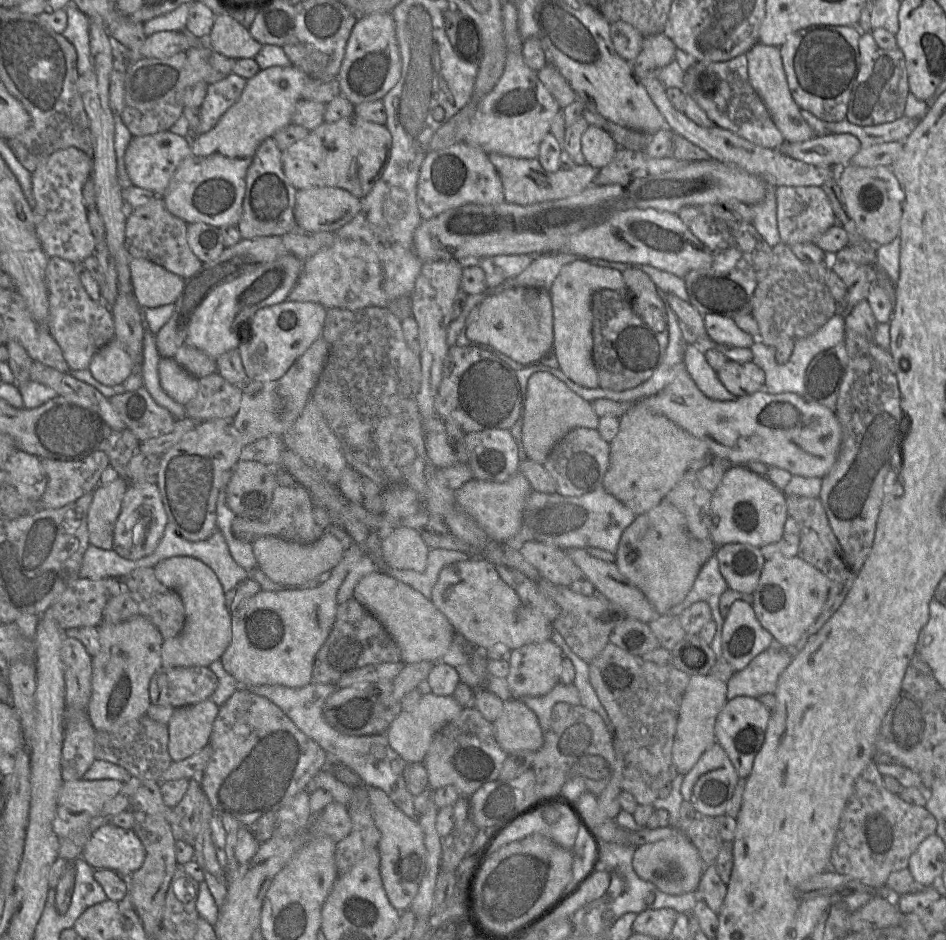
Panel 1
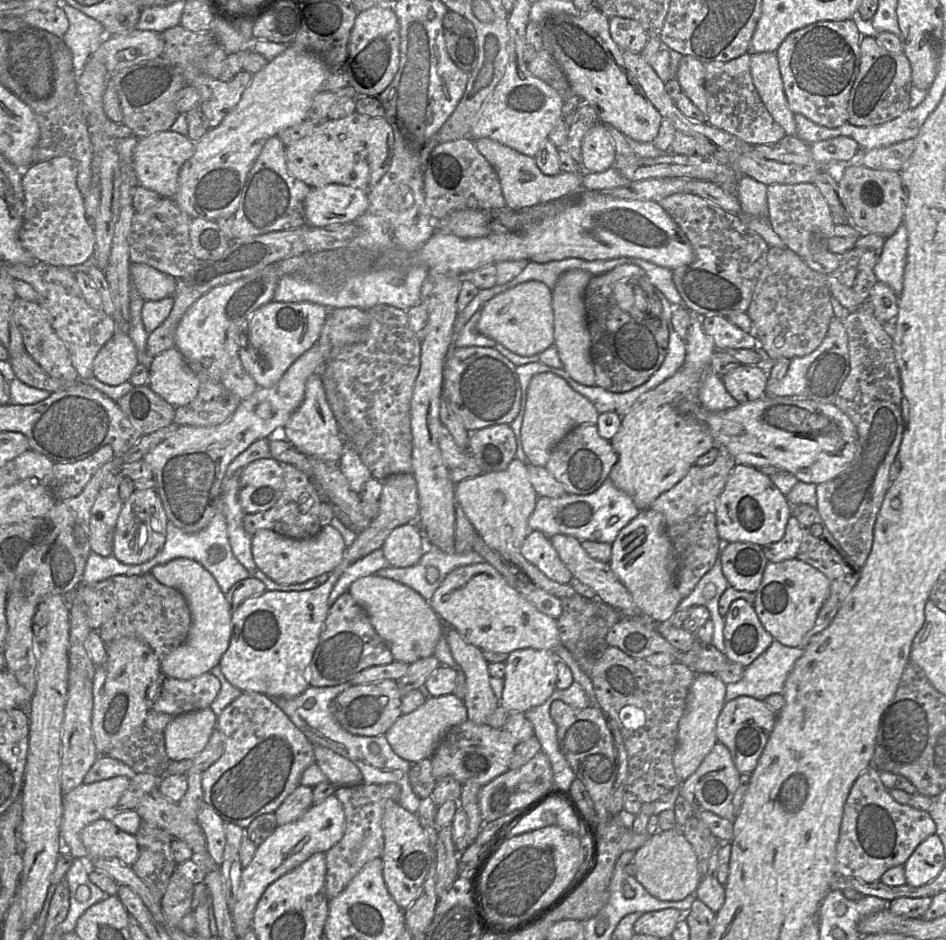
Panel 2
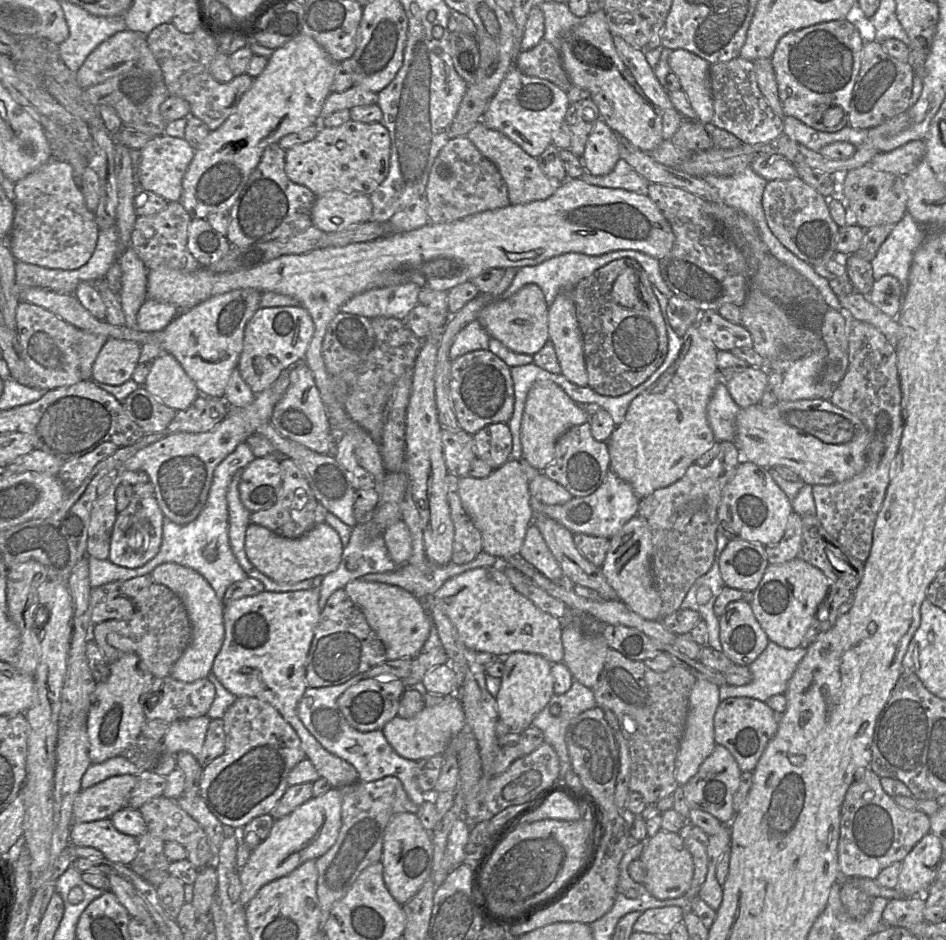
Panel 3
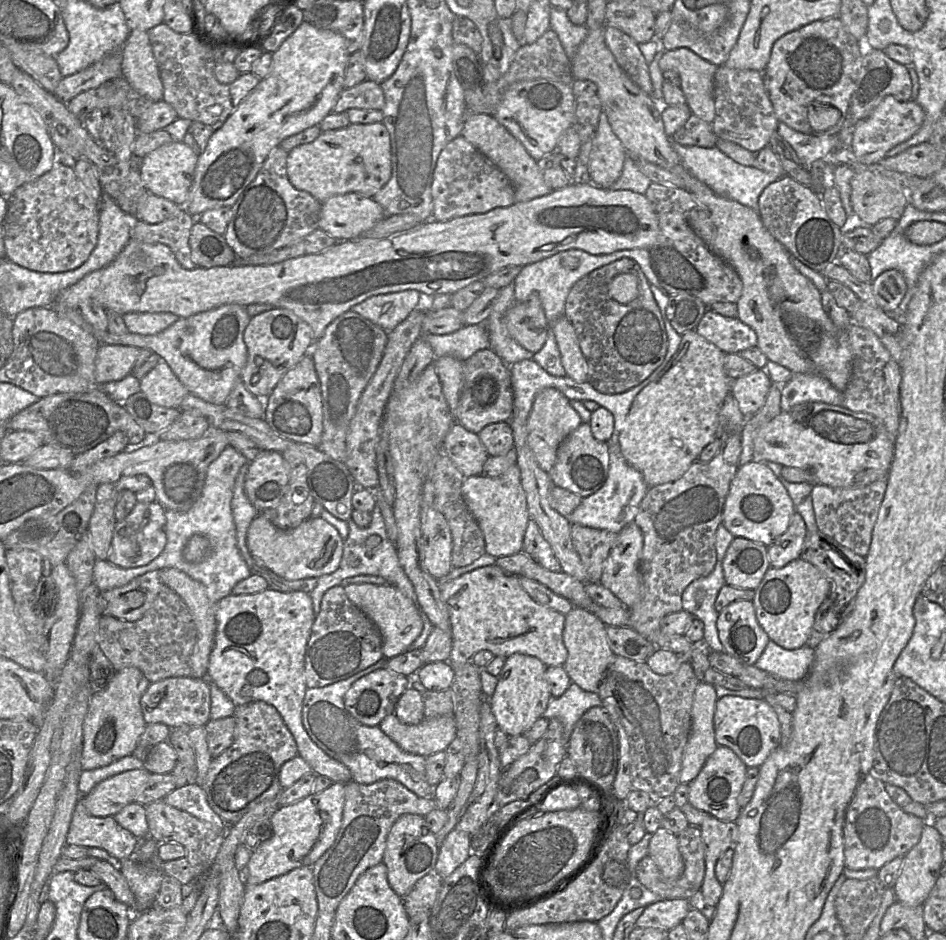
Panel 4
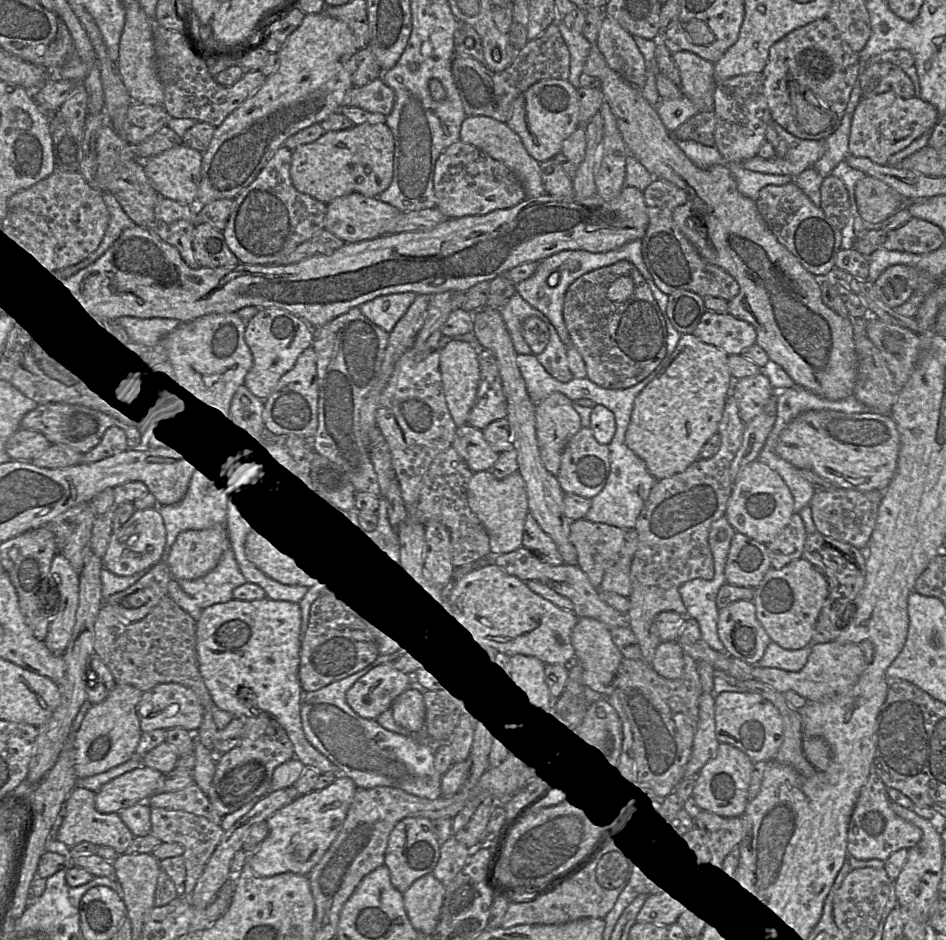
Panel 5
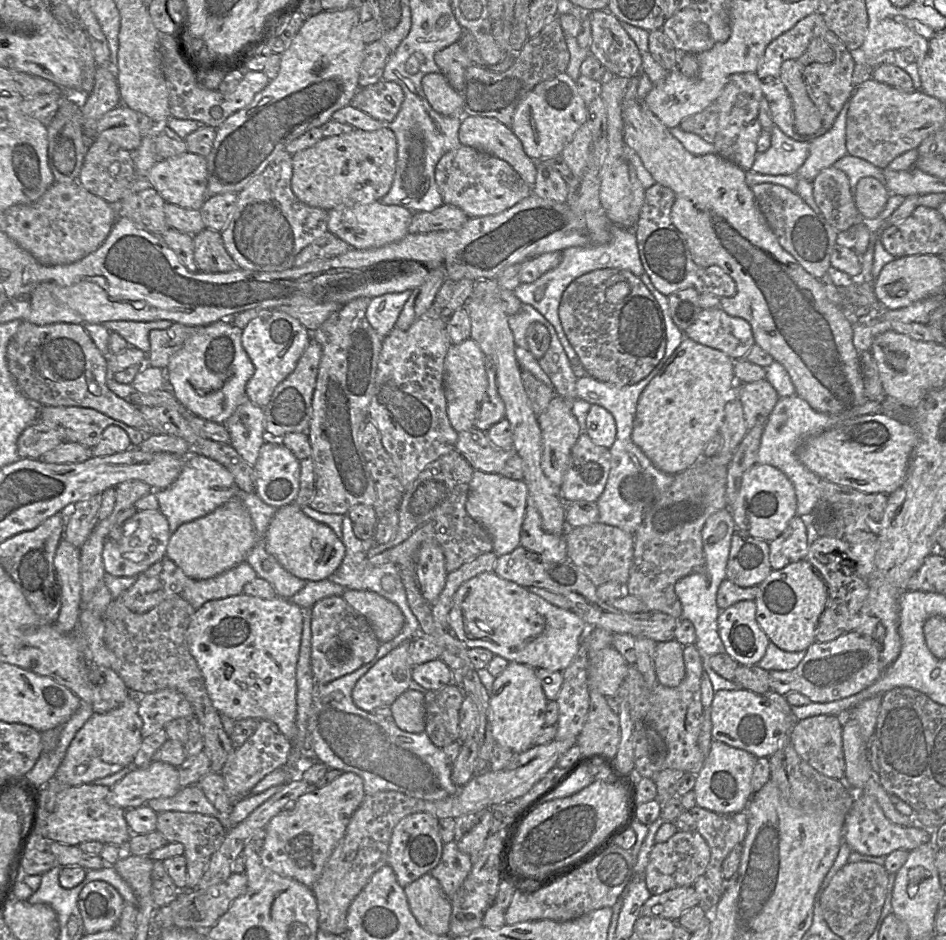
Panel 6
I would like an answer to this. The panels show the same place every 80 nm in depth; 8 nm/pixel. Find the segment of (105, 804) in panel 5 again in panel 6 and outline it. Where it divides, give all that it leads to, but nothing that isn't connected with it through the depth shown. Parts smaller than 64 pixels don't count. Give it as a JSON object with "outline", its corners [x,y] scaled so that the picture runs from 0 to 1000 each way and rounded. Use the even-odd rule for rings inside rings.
{"outline":[[[161,809],[154,816],[137,820],[116,837],[113,853],[134,862],[154,856],[160,850],[184,847],[191,838],[185,815]]]}

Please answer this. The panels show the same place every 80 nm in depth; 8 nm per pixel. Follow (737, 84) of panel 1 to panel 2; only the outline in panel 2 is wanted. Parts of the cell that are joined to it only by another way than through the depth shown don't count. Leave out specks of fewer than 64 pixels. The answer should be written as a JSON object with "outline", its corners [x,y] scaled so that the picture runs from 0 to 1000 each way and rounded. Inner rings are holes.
{"outline":[[[793,57],[785,59],[770,66],[744,68],[744,94],[747,104],[747,131],[760,136],[792,154],[818,153],[831,143],[821,132],[796,89],[793,76]]]}

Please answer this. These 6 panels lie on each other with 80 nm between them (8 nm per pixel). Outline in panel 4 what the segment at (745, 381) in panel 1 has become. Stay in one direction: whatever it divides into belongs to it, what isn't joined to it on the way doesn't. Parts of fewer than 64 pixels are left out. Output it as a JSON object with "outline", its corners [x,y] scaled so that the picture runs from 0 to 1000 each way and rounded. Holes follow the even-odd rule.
{"outline":[[[801,391],[774,404],[773,419],[788,444],[797,441],[808,431],[816,407],[810,395]]]}

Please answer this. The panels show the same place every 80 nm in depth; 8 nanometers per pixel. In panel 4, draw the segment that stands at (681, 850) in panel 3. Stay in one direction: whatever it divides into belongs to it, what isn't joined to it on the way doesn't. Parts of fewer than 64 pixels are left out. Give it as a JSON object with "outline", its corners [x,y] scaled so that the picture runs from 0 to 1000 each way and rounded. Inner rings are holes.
{"outline":[[[700,879],[687,893],[685,911],[705,936],[716,936],[723,927],[723,917],[717,902],[717,890]]]}

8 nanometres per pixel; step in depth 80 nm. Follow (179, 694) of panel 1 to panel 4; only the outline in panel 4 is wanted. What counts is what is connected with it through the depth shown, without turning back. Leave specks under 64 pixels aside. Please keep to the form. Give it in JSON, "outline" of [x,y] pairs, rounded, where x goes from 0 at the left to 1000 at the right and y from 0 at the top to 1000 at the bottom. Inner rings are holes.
{"outline":[[[180,720],[160,727],[148,746],[153,768],[172,769],[181,776],[216,772],[222,766],[221,726],[204,720]]]}

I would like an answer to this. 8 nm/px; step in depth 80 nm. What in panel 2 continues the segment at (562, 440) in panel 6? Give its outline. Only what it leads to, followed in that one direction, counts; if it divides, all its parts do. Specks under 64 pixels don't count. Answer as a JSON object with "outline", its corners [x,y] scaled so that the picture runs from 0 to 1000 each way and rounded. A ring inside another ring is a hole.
{"outline":[[[574,397],[564,400],[557,414],[550,468],[556,493],[576,497],[588,472],[607,454],[630,452],[633,439],[626,428],[605,415],[589,399]]]}

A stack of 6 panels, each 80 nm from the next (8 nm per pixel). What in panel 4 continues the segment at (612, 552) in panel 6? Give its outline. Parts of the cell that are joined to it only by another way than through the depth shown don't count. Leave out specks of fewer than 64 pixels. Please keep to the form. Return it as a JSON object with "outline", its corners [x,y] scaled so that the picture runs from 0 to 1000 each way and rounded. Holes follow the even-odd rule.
{"outline":[[[604,559],[604,572],[621,609],[621,620],[634,620],[638,599],[651,576],[653,567]]]}

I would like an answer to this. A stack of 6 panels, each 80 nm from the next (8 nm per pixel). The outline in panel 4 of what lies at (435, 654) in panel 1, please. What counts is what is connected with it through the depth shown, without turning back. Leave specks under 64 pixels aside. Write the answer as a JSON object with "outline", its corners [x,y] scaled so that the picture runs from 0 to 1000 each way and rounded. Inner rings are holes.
{"outline":[[[369,621],[364,623],[369,638],[397,666],[404,678],[406,699],[413,701],[428,695],[447,670],[447,661],[439,641],[414,622]]]}

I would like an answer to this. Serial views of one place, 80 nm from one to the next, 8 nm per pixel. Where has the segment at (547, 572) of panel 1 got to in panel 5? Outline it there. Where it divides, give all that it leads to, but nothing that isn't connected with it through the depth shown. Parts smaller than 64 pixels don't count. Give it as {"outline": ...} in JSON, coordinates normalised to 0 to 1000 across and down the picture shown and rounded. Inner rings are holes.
{"outline":[[[560,546],[555,552],[552,582],[567,589],[578,600],[590,602],[596,599],[584,572],[571,562]]]}

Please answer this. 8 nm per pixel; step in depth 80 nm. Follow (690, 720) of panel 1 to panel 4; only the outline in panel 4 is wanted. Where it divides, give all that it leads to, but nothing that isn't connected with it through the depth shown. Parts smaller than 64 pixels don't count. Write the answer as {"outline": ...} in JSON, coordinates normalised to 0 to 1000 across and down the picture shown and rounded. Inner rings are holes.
{"outline":[[[738,726],[733,740],[730,778],[721,803],[719,833],[732,832],[759,794],[755,780],[758,744],[755,729]]]}

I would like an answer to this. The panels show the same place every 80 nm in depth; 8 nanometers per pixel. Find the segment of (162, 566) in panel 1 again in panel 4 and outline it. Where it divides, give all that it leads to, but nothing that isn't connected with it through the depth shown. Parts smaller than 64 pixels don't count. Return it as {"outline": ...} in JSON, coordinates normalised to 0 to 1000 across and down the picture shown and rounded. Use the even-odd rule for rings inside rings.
{"outline":[[[171,605],[169,615],[173,622],[192,636],[204,654],[208,667],[208,682],[201,699],[203,720],[219,723],[221,698],[228,673],[228,643],[220,636],[211,619],[191,606]]]}

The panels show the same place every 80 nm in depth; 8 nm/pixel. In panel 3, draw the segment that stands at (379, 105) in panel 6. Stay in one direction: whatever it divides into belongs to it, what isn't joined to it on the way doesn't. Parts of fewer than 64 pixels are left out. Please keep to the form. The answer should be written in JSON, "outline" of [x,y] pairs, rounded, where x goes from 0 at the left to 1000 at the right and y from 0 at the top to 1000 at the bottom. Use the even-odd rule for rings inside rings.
{"outline":[[[373,90],[362,98],[351,98],[345,104],[337,129],[339,131],[348,122],[358,117],[368,116],[375,113],[389,113],[400,111],[400,99],[384,94],[381,90]]]}

